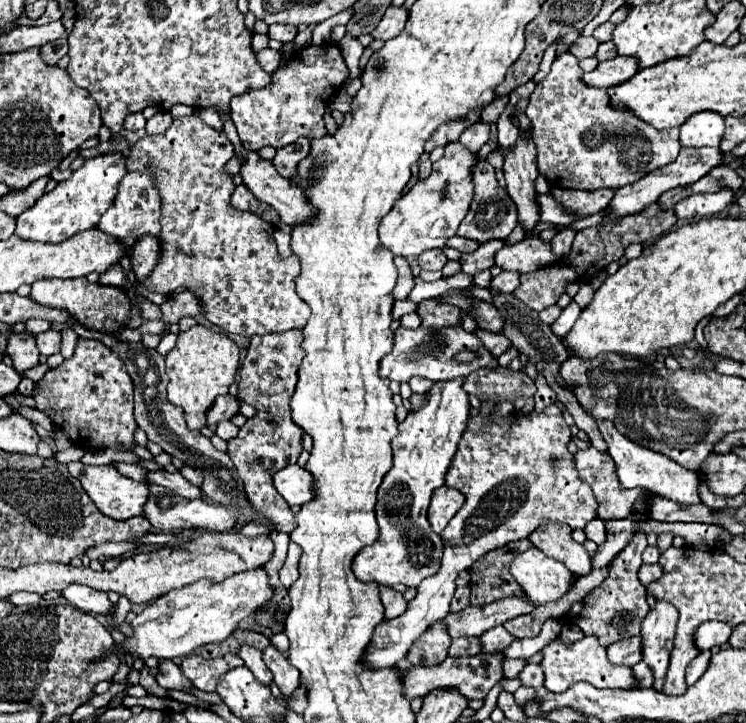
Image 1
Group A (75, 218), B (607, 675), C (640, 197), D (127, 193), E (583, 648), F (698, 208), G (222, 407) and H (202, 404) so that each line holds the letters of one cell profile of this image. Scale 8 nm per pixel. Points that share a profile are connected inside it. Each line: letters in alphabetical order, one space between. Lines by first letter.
A
B E
C
D
F
G
H

